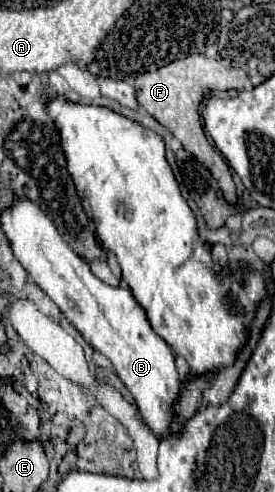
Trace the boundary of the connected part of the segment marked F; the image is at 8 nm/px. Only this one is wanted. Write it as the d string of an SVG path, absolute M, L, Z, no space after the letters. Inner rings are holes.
M188 55L182 59L176 59L156 71L146 71L142 75L136 77L136 99L138 103L160 123L164 125L176 139L180 139L182 147L194 155L200 163L204 163L204 167L210 169L212 177L218 179L218 185L226 197L228 203L236 203L236 187L232 181L232 173L228 163L224 161L224 157L212 149L212 145L208 143L204 129L202 129L202 121L198 115L198 105L202 101L202 97L208 91L228 91L228 89L252 89L250 85L250 77L238 69L238 67L226 67L216 59L210 59L206 55Z

